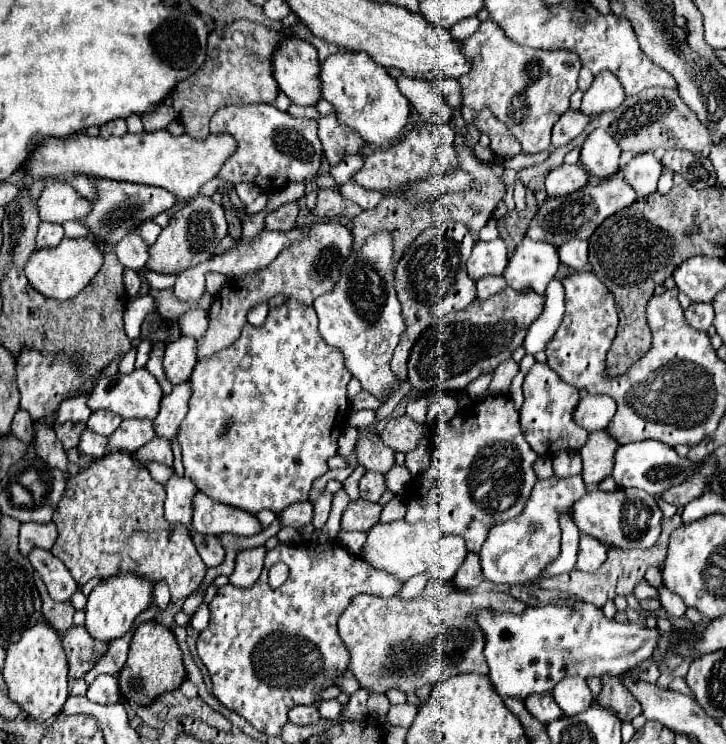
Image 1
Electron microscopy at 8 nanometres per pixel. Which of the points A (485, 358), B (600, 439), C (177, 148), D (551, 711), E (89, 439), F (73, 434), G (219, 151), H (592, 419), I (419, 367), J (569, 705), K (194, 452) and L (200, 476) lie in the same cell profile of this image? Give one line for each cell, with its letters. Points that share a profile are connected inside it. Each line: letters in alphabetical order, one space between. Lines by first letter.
A I
B
C G
D
E
F
H
J
K L

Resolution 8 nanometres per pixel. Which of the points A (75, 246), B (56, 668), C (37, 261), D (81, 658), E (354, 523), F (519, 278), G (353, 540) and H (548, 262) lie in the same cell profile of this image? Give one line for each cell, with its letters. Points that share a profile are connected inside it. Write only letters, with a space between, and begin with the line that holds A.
A C
B
D
E
F H
G

